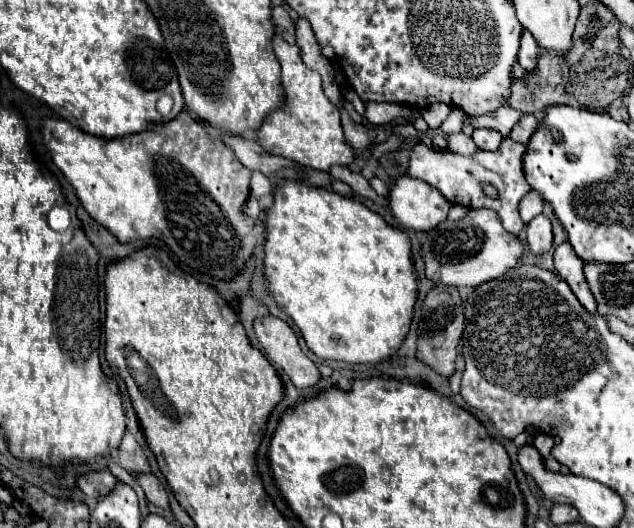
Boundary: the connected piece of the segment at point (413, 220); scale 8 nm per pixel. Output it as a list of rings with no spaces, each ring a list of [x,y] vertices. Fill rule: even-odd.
[[[399,177],[391,185],[389,209],[397,225],[415,231],[427,231],[435,229],[435,225],[447,219],[451,203],[435,187],[423,181]]]

